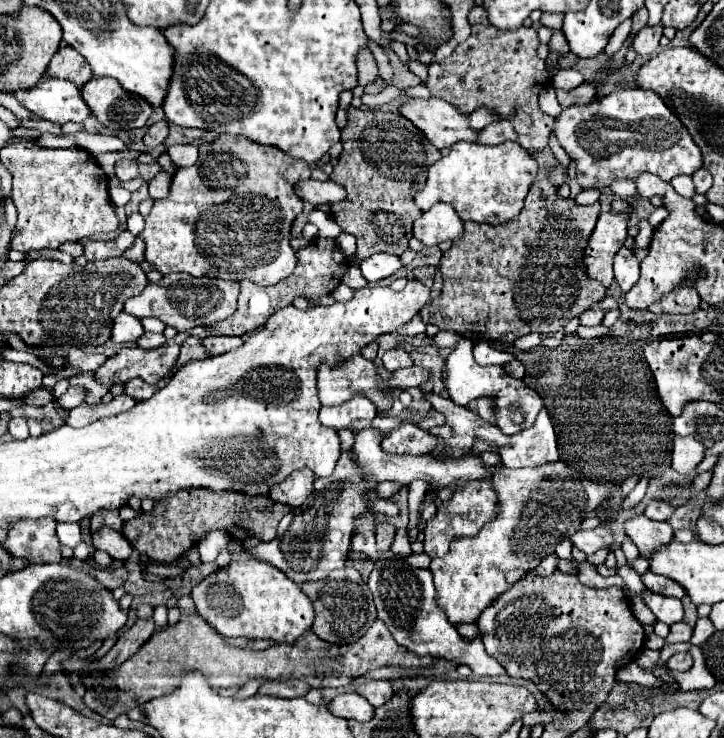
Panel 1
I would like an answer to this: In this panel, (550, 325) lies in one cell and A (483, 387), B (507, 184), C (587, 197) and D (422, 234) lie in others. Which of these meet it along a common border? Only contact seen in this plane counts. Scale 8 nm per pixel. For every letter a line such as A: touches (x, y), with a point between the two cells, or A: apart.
A: touches (467, 339)
B: touches (508, 219)
C: touches (584, 205)
D: touches (462, 233)

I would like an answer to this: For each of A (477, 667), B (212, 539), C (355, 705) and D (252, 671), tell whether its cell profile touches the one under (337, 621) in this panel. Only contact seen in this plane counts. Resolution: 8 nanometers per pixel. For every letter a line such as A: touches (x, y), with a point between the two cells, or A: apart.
A: touches (372, 599)
B: apart
C: apart
D: touches (335, 643)

